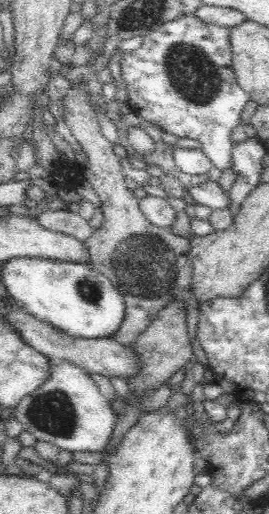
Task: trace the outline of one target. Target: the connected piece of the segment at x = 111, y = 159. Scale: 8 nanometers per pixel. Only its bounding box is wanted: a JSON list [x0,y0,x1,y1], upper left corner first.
[60,83,193,345]

